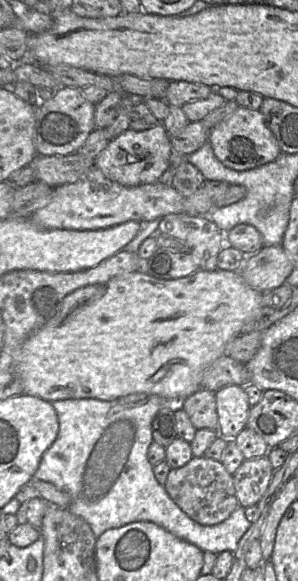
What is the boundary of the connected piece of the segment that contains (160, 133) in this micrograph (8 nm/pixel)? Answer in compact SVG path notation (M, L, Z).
M162 123L151 129L135 131L128 129L110 141L108 146L94 159L94 167L110 180L127 187L152 184L161 178L172 164L174 151L169 135Z

